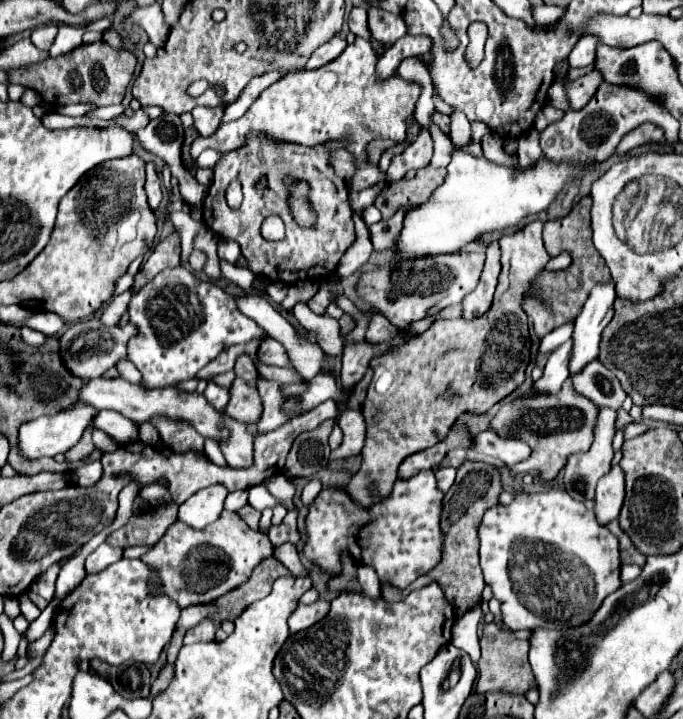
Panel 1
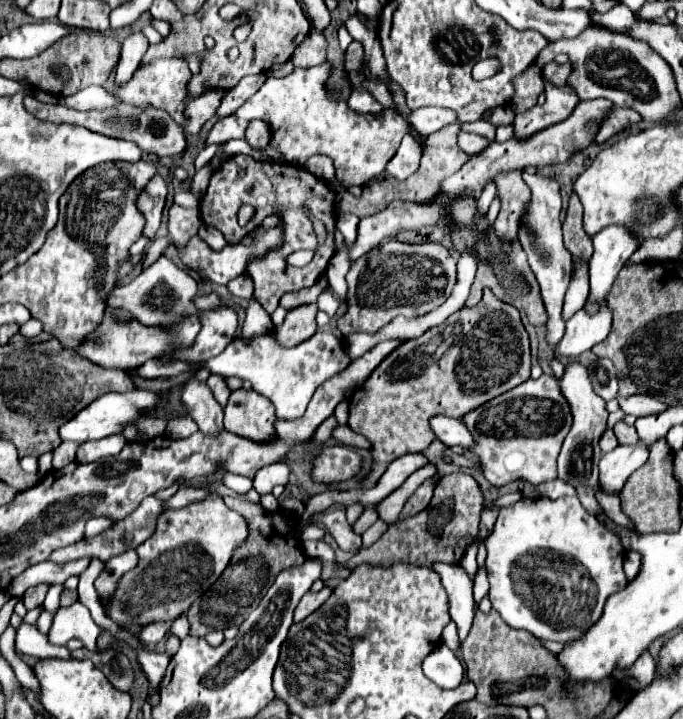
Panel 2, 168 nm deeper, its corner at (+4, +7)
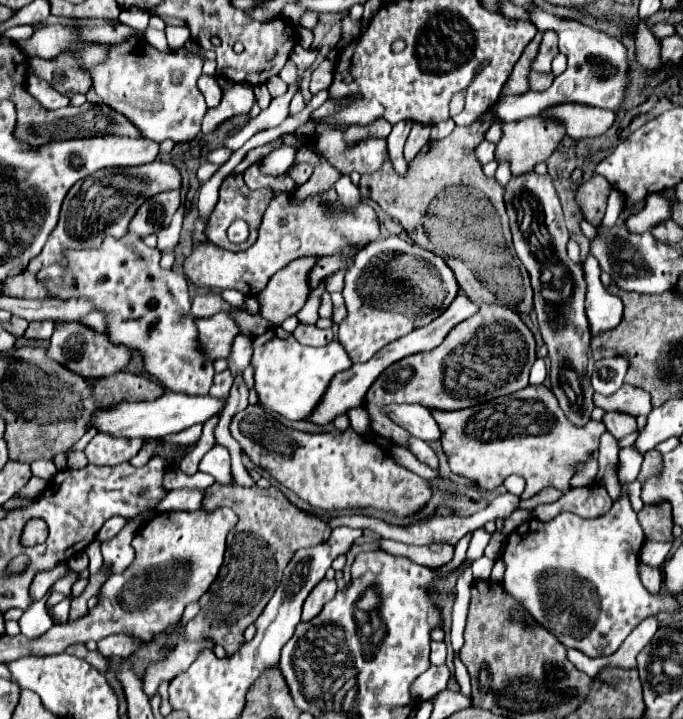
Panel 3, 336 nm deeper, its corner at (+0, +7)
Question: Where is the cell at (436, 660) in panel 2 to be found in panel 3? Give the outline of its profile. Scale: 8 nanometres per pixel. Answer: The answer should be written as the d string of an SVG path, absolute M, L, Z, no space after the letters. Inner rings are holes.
M432 665L426 673L422 673L416 679L416 685L412 685L412 695L418 699L428 699L432 693L440 693L440 689L446 689L450 681L450 669L448 665Z

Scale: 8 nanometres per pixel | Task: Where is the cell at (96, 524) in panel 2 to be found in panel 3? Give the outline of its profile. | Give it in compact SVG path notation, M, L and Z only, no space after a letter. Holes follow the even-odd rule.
M112 517L112 519L108 519L108 521L102 525L102 529L98 531L98 541L102 543L102 541L112 539L114 535L118 535L118 533L124 529L124 523L126 523L126 521L128 521L126 517Z

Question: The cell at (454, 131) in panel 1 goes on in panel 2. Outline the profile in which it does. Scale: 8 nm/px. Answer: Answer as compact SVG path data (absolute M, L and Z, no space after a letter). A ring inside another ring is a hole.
M462 131L462 133L458 135L458 145L460 145L460 149L462 149L466 155L476 155L476 153L484 151L484 147L488 147L490 141L488 141L486 137L480 137L480 135Z

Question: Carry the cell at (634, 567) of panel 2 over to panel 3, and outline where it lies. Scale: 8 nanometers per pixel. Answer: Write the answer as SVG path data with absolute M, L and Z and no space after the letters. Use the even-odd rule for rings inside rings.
M640 561L638 573L640 573L640 579L642 579L644 587L646 587L650 593L658 593L658 591L660 591L660 585L662 585L662 573L660 573L658 567L652 567L652 565L646 565L646 563Z

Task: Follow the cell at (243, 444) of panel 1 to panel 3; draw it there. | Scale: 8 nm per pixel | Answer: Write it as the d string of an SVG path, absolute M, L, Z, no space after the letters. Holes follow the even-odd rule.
M132 233L114 239L108 237L100 249L82 249L68 251L68 267L62 271L58 265L50 265L38 273L40 281L46 281L52 297L92 297L98 311L108 313L108 335L112 341L132 347L144 355L146 371L156 375L166 389L174 393L186 395L208 395L214 367L212 359L204 357L196 345L196 325L190 313L190 297L188 297L188 281L178 271L160 269L160 253L142 243L140 237L132 237Z

